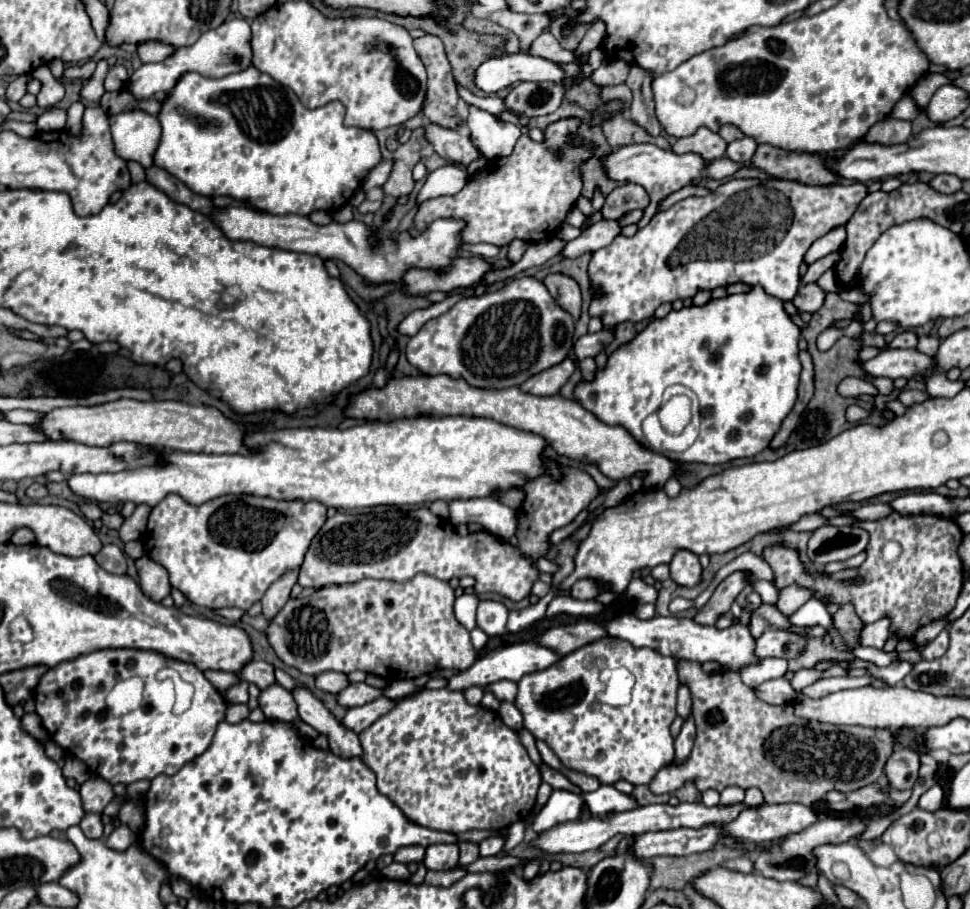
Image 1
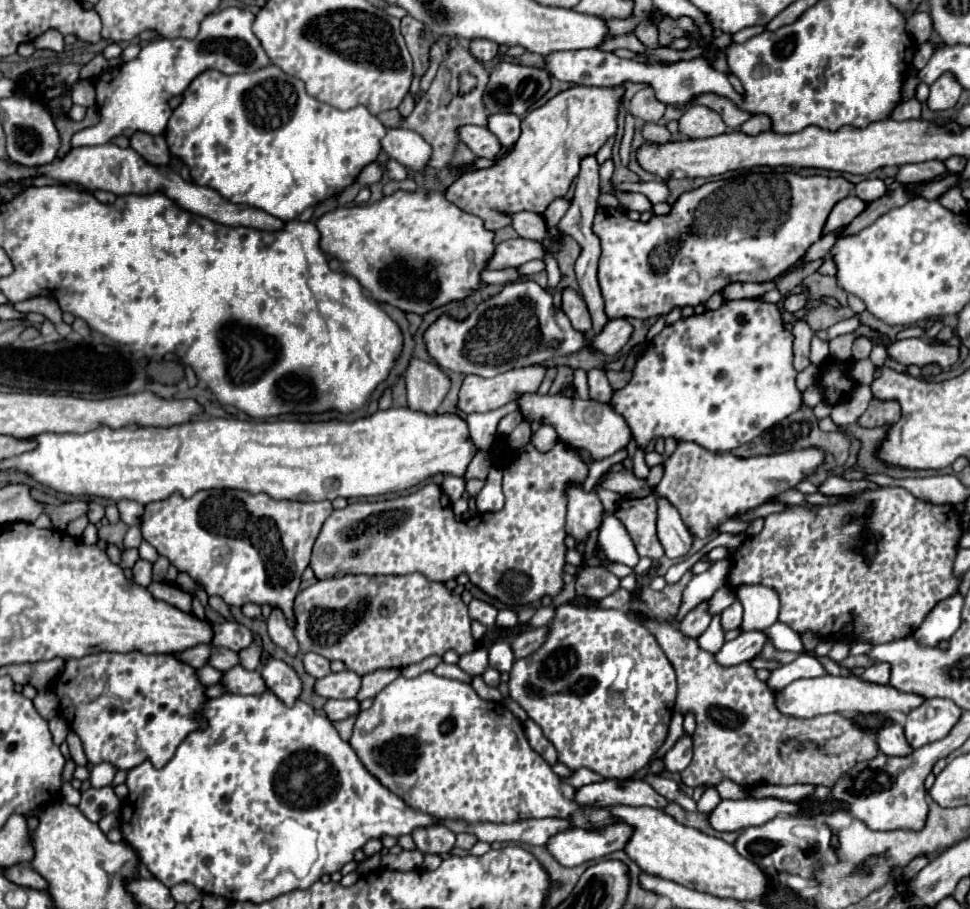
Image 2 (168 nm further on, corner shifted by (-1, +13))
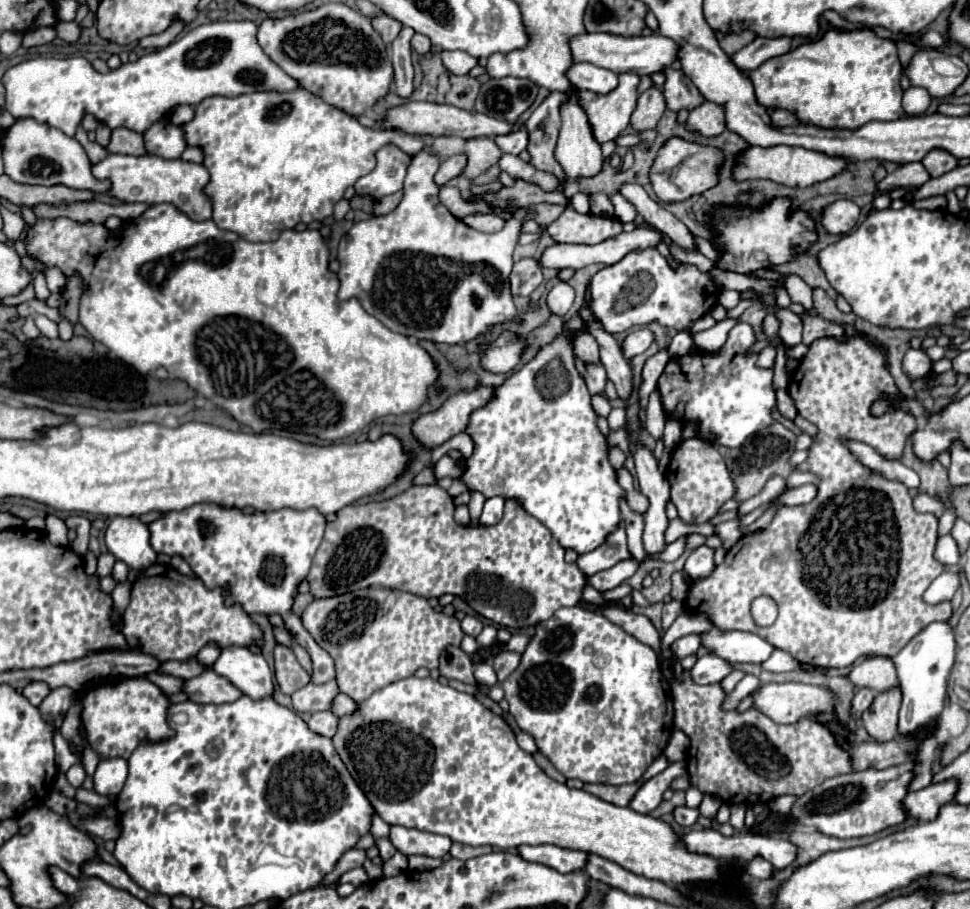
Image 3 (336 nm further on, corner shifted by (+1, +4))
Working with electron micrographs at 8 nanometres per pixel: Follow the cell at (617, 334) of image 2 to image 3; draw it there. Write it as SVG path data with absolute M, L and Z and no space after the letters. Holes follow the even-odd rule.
M642 328L642 330L638 330L638 332L632 332L632 334L624 340L624 346L622 346L624 358L630 360L630 358L646 352L646 350L650 348L650 344L654 342L654 338L656 338L654 332L648 330L648 328Z

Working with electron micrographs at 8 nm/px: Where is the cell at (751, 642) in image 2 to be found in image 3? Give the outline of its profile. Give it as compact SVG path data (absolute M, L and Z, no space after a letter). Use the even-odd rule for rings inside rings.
M706 654L706 656L698 658L694 668L690 670L690 678L696 684L714 684L714 682L720 682L724 676L728 676L730 670L732 670L732 666L726 660L714 656L714 654Z

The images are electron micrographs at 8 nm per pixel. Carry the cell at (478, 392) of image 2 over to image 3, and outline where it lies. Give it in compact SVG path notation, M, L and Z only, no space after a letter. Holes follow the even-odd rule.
M482 386L472 392L458 392L450 396L436 412L420 416L412 426L412 436L422 448L438 448L452 436L460 434L472 410L484 406L494 394L494 388Z

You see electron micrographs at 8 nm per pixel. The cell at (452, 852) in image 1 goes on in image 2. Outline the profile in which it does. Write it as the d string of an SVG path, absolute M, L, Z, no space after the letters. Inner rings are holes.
M430 825L430 827L422 827L416 829L412 833L412 839L416 843L416 847L422 853L434 853L434 855L446 855L452 851L456 835L440 825Z

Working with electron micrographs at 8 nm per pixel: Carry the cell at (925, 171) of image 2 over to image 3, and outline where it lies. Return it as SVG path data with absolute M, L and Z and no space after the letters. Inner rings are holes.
M920 162L902 164L896 172L888 174L884 180L878 182L878 190L890 192L890 190L904 188L904 186L922 186L922 184L926 184L926 180L930 180L930 174L926 172L926 168Z

